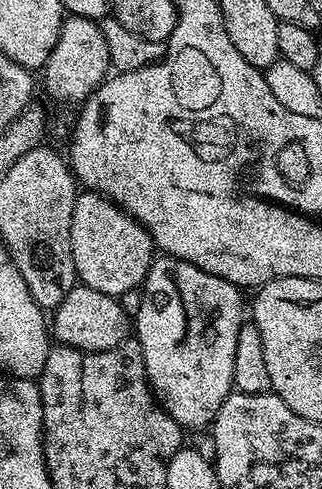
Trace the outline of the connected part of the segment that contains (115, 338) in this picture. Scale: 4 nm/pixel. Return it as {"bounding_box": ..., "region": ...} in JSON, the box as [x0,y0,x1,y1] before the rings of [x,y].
{"bounding_box":[50,283,130,353],"region":[[[78,283],[51,314],[50,333],[59,344],[69,345],[87,353],[110,351],[123,341],[129,340],[130,318],[117,298]]]}

